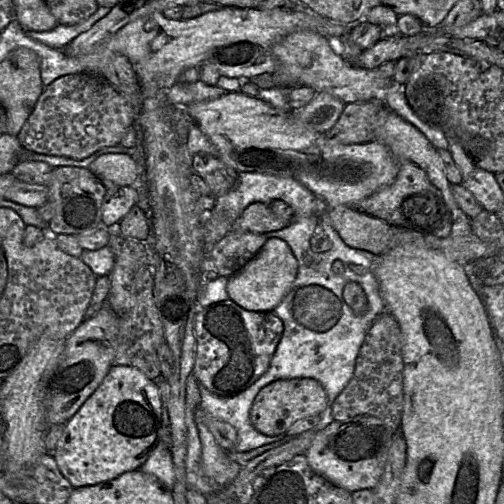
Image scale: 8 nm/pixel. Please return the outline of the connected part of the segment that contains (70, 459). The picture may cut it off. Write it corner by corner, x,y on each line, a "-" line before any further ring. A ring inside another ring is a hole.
113,365
96,390
66,422
52,454
73,488
96,485
139,469
158,443
160,426
161,397
156,382
134,367

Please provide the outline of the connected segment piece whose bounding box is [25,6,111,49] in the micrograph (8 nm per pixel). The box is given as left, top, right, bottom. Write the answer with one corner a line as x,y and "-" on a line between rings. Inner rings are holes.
98,6
97,10
87,19
74,25
57,25
49,31
25,30
26,35
54,49
63,49
81,33
89,30
97,21
104,18
111,8

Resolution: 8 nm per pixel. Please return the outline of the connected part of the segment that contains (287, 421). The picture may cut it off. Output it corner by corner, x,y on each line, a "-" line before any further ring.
279,379
259,391
253,401
250,418
254,428
259,432
267,436
277,436
286,433
292,425
306,417
320,415
327,405
327,393
316,379

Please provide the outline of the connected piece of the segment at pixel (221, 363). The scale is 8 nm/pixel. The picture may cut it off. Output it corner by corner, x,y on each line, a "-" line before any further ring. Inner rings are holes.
230,298
199,308
194,320
195,378
219,397
231,397
247,389
269,368
283,329
283,322
273,311
248,311

